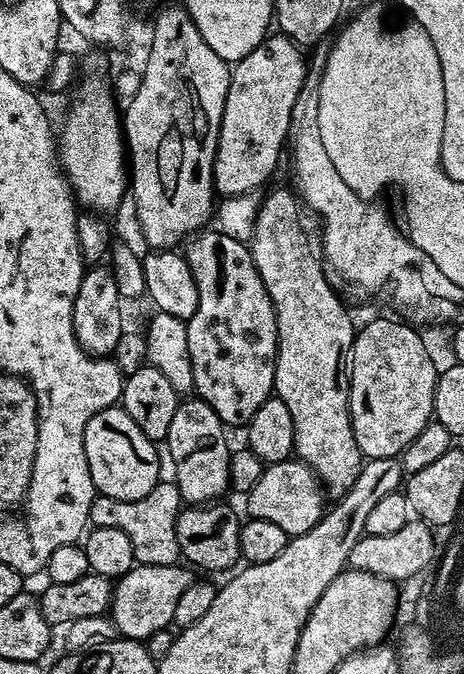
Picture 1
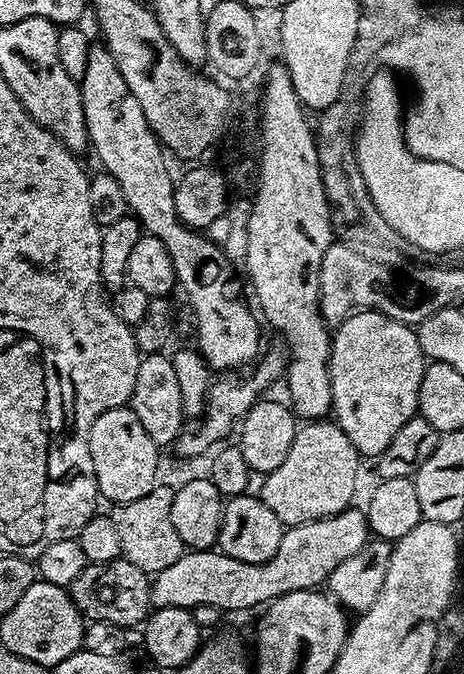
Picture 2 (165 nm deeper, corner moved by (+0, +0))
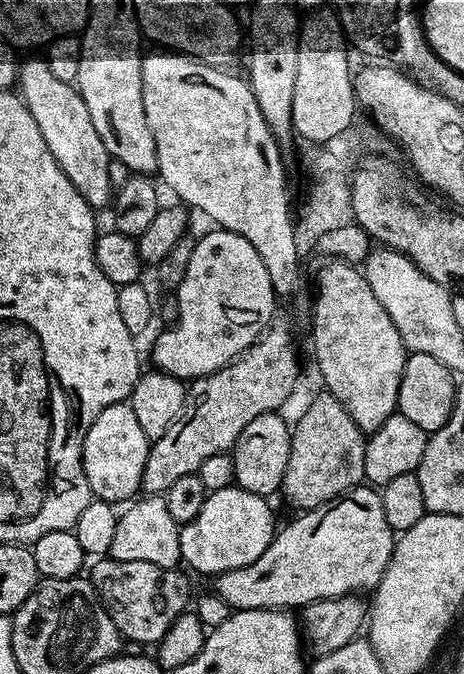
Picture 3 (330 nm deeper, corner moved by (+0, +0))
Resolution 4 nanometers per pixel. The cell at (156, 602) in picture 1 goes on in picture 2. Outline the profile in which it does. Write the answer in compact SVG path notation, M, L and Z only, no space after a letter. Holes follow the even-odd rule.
M350 506L336 516L291 525L282 542L278 542L274 558L264 564L238 562L238 558L230 558L219 550L188 550L178 562L174 562L174 566L166 566L166 570L155 573L152 603L156 608L186 609L205 604L218 606L225 613L240 612L243 608L259 609L294 590L319 589L338 562L346 562L350 554L358 554L369 539L367 515L361 509L359 512L356 506Z

